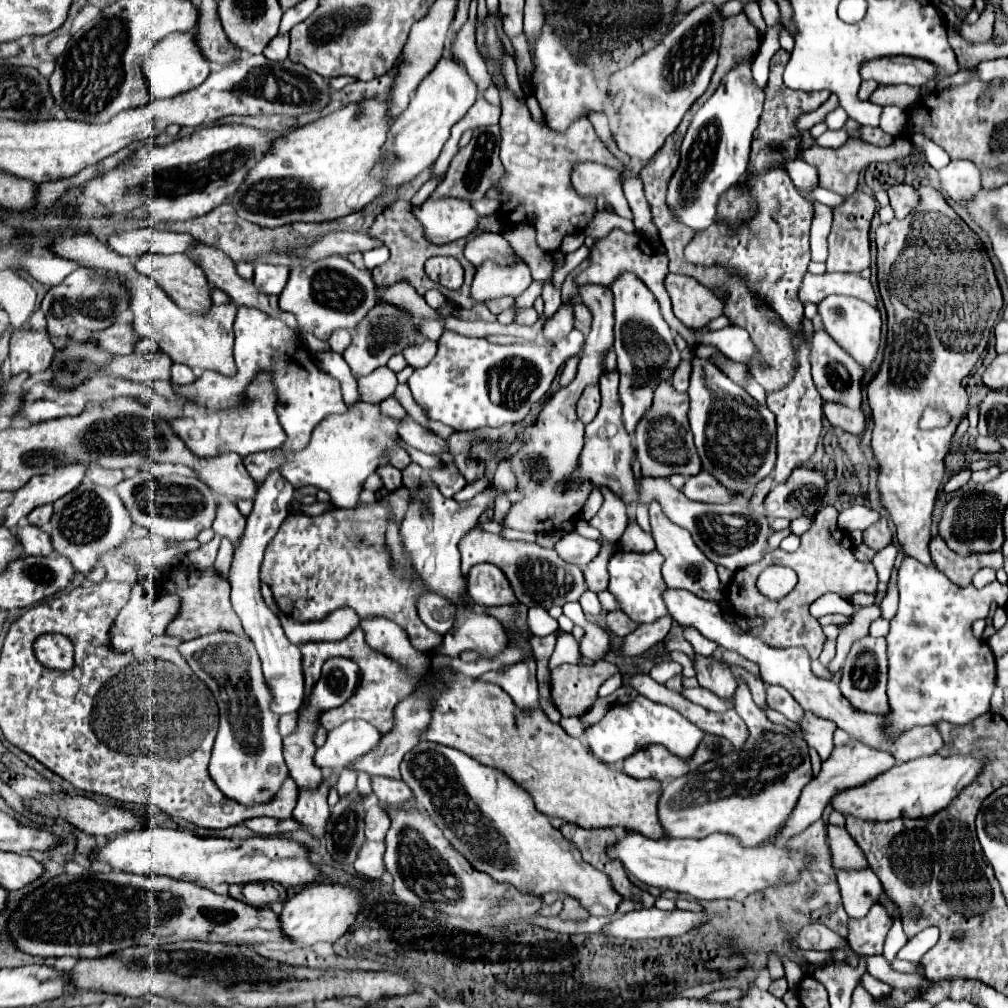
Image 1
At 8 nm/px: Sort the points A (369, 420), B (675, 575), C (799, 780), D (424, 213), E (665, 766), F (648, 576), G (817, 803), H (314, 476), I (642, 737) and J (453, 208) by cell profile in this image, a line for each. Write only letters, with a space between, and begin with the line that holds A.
A H
B
C
D J
E
F
G
I

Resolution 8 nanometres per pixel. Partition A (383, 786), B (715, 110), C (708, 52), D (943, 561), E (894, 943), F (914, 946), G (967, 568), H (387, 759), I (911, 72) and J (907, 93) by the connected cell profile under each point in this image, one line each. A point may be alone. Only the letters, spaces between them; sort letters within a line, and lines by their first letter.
A
B
C
D G
E
F
H
I
J

